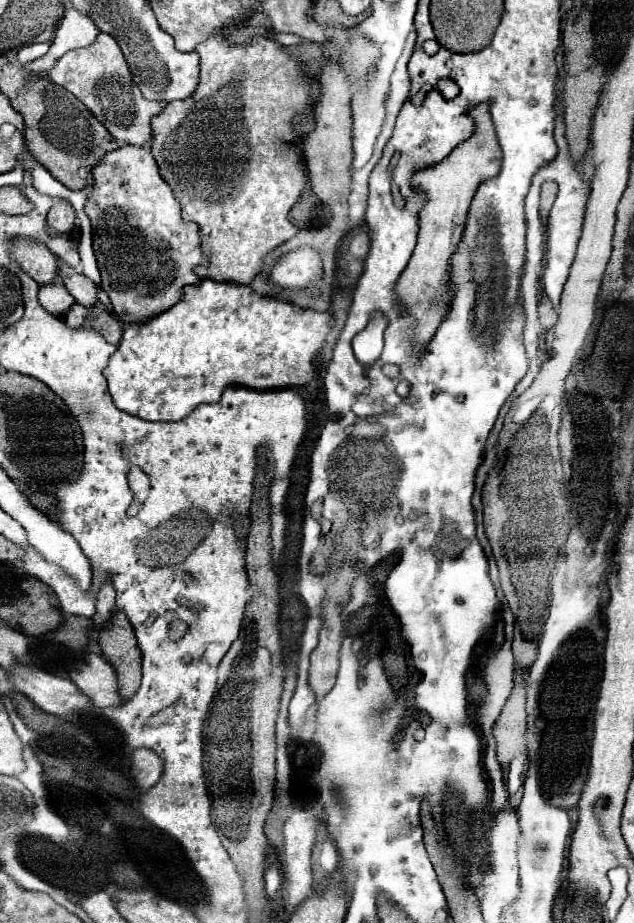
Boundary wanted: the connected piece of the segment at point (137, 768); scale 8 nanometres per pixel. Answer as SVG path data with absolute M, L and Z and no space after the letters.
M136 749L132 753L132 771L130 771L136 787L140 791L150 789L162 775L162 759L148 751L148 749Z

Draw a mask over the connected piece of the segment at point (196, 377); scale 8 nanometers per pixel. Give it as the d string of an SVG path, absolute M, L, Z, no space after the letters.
M202 279L198 285L190 287L184 291L182 299L170 307L168 311L160 313L158 317L154 317L152 321L144 323L144 325L130 325L124 331L124 337L118 345L118 351L112 355L104 377L108 379L108 389L112 395L112 401L116 403L118 409L146 419L146 421L178 421L188 417L198 405L202 403L218 403L222 397L222 391L230 385L244 385L250 389L282 389L282 387L300 387L306 385L312 377L314 377L314 355L324 347L326 343L326 335L330 331L330 313L328 311L316 311L316 309L304 309L298 307L294 303L282 301L282 299L272 299L272 297L258 297L258 293L254 293L254 289L250 289L250 285L232 285L232 283L220 283L214 279Z

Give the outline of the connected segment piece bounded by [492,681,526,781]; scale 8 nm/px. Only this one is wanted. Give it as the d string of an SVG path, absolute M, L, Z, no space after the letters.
M516 683L514 691L512 691L512 697L510 701L506 703L504 711L500 713L498 721L494 723L494 729L492 729L492 735L496 739L496 757L498 757L498 763L500 763L500 769L504 773L504 781L506 781L506 773L510 769L510 763L512 759L516 757L516 753L524 753L524 733L526 733L526 709L524 709L524 683Z

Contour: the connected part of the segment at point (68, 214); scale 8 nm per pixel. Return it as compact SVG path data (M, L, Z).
M56 199L52 209L48 211L48 229L50 235L66 235L74 227L74 207L68 201Z

